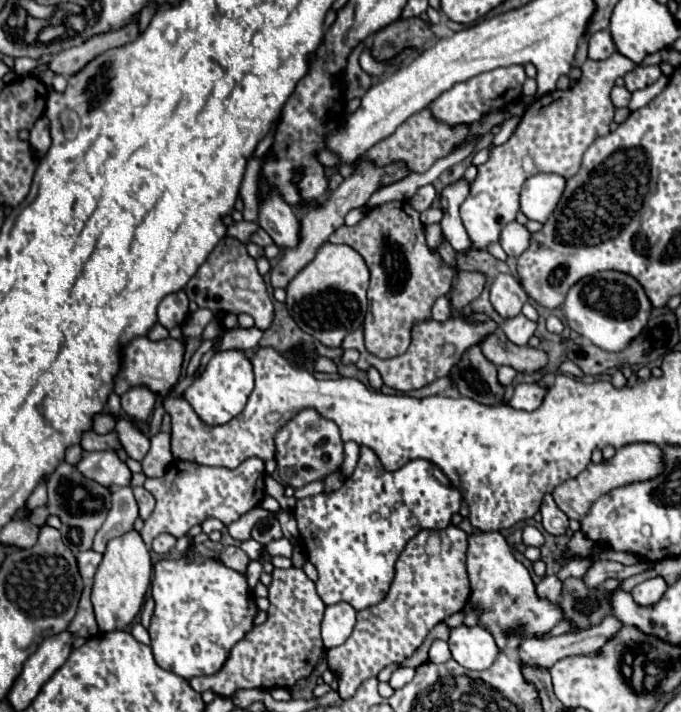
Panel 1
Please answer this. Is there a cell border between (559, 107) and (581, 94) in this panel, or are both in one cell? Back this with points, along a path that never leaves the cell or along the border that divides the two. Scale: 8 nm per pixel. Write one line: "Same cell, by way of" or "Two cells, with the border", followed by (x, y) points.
Same cell, by way of (572, 96)

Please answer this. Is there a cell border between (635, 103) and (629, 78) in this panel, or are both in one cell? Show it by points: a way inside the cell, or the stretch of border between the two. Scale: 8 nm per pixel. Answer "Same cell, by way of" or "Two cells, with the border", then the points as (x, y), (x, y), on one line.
Two cells, with the border (631, 92), (637, 91), (638, 89), (644, 89), (644, 87), (652, 85), (652, 83), (655, 83), (663, 74)

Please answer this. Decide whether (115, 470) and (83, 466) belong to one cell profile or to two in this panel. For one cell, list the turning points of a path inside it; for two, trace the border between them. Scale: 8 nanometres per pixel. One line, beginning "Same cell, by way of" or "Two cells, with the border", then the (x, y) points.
Same cell, by way of (110, 475)

